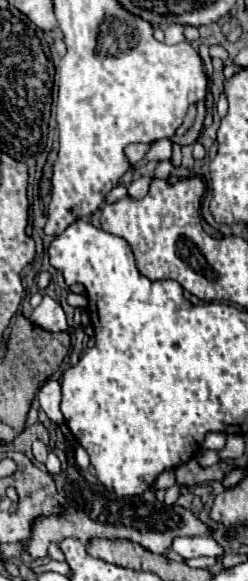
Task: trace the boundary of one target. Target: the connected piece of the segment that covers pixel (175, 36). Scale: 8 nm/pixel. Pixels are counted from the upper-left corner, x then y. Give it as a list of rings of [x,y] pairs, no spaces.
[[[170,25],[166,29],[166,43],[176,45],[180,41],[184,41],[184,27],[182,25]]]

